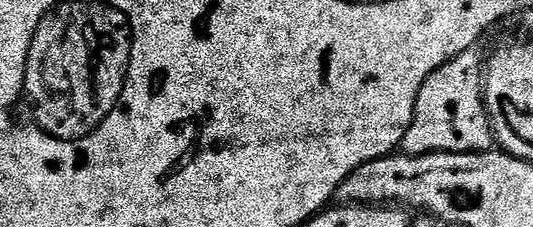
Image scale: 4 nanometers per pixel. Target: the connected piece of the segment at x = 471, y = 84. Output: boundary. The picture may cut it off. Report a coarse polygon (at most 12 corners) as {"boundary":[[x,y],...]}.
{"boundary":[[476,48],[425,80],[403,149],[495,145]]}

